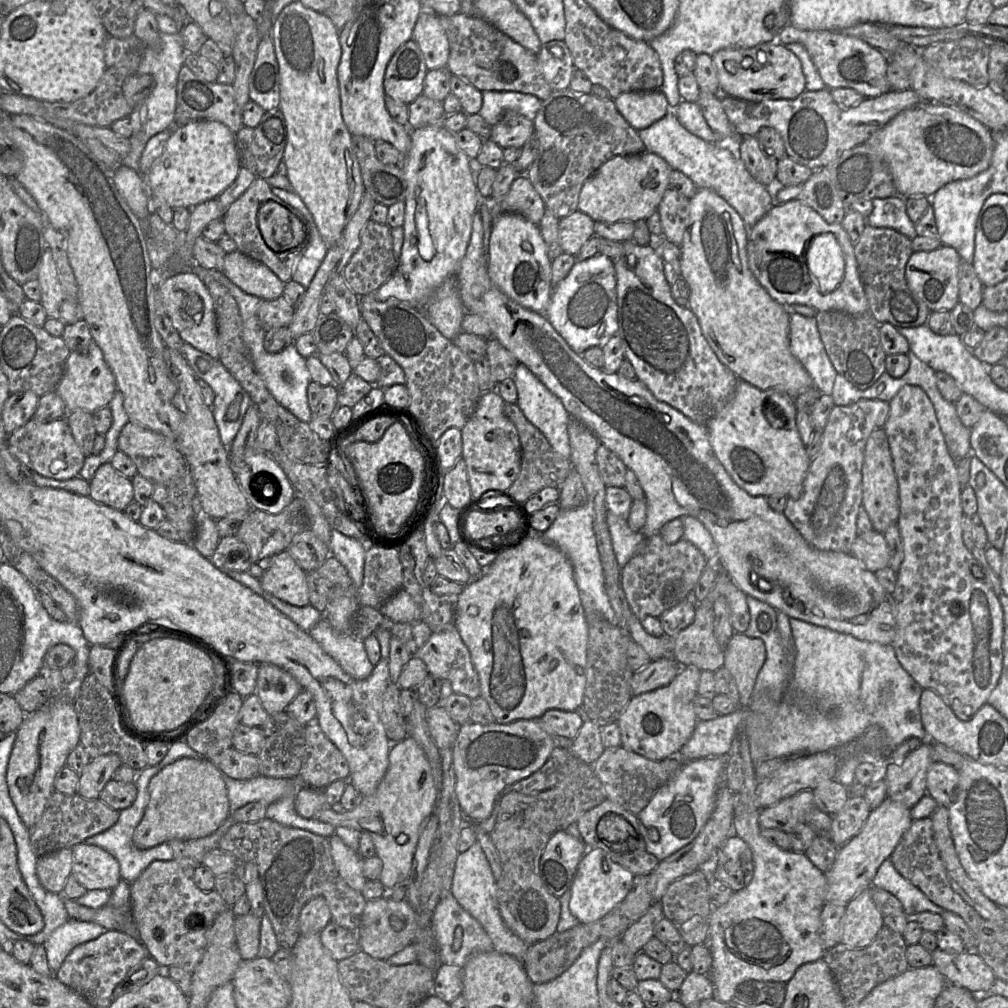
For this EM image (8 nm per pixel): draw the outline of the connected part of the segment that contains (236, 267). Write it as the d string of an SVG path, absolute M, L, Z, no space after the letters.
M238 250L226 253L221 272L244 292L262 300L283 295L285 283L265 264Z

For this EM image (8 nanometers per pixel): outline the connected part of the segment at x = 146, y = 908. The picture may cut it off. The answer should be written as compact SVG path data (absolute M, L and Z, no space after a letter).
M188 859L157 860L130 884L130 910L135 934L146 947L148 956L161 966L179 967L191 974L204 955L208 931L217 916L229 908L216 890L204 892L196 886L193 879L195 869L196 865Z

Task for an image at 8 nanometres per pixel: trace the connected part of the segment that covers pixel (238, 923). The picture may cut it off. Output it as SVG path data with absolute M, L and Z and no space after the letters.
M250 912L236 917L234 924L235 938L243 960L252 960L259 957L260 928L261 918Z

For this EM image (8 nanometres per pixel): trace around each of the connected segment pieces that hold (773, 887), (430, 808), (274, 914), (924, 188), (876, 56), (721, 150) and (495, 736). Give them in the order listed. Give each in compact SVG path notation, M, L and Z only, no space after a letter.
M754 774L748 776L740 792L736 794L732 833L742 839L752 851L754 874L751 882L735 891L729 901L712 909L709 917L708 947L712 954L710 978L714 985L714 997L722 1002L734 999L737 986L746 980L788 981L804 964L823 958L826 949L820 938L821 912L825 905L827 879L804 853L782 850L769 843L761 835L760 809L756 806Z
M407 736L398 743L392 743L388 759L388 769L375 792L361 797L354 809L337 813L325 806L313 817L331 824L335 829L347 827L370 836L376 856L383 864L379 882L387 892L408 881L421 831L427 819L434 813L439 793L430 764L414 738Z
M264 818L253 823L234 823L223 835L219 848L232 853L239 862L253 862L258 868L263 886L265 913L273 926L280 948L292 950L300 935L299 916L304 905L315 897L323 897L331 912L331 922L351 932L358 932L366 899L362 893L352 889L339 875L333 862L329 838L307 830L283 826Z
M922 101L894 117L866 142L886 162L897 194L932 197L946 184L972 178L991 164L994 133L973 117L945 105Z
M788 25L779 32L777 40L783 45L802 44L807 49L826 89L851 88L865 98L874 98L890 91L886 77L889 57L860 39L844 35L840 31L800 30Z
M669 110L649 127L638 130L646 150L662 157L673 169L687 175L698 188L716 192L739 214L747 228L754 226L773 207L775 201L766 187L747 171L737 151L725 144L710 143L688 131Z
M537 719L481 725L467 722L460 726L452 747L455 794L465 817L472 822L487 819L495 798L508 785L529 777L548 760L557 739L547 733Z

